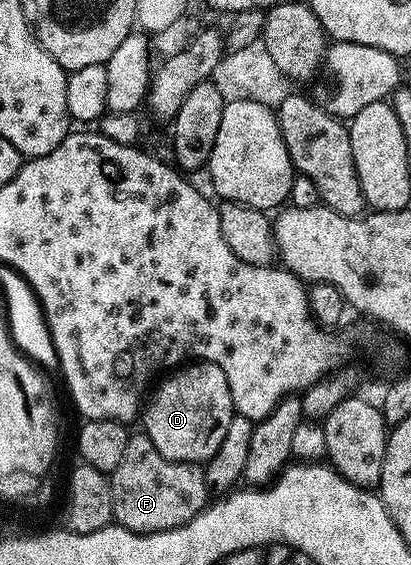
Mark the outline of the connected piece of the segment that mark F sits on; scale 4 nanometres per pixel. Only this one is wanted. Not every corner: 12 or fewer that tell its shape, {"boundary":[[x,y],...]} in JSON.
{"boundary":[[128,435],[109,474],[114,523],[165,532],[212,499],[203,468]]}

